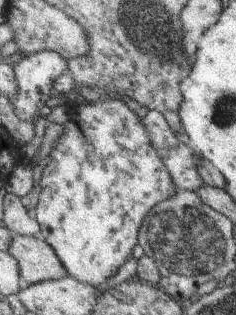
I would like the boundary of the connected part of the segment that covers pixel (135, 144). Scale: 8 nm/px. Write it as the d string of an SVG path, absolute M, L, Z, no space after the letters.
M104 95L101 101L89 102L87 100L81 103L81 105L73 105L70 103L68 106L69 120L62 125L63 133L61 133L57 141L54 141L52 151L39 171L41 177L39 181L41 191L39 193L37 206L35 207L36 219L40 225L41 236L56 250L57 255L59 255L61 259L61 263L63 263L65 269L69 271L69 276L75 277L75 279L81 281L81 283L89 283L91 285L104 287L107 279L113 277L113 275L119 271L119 267L125 265L127 260L131 258L133 247L139 243L141 227L145 225L145 219L149 217L149 213L153 211L156 205L171 199L171 197L175 197L175 194L179 191L177 190L177 185L173 183L173 177L169 175L169 169L167 169L165 161L157 155L155 147L151 144L147 129L145 129L145 125L141 123L143 117L139 118L134 110L129 109L129 107L125 105L122 99L114 98L111 95Z

